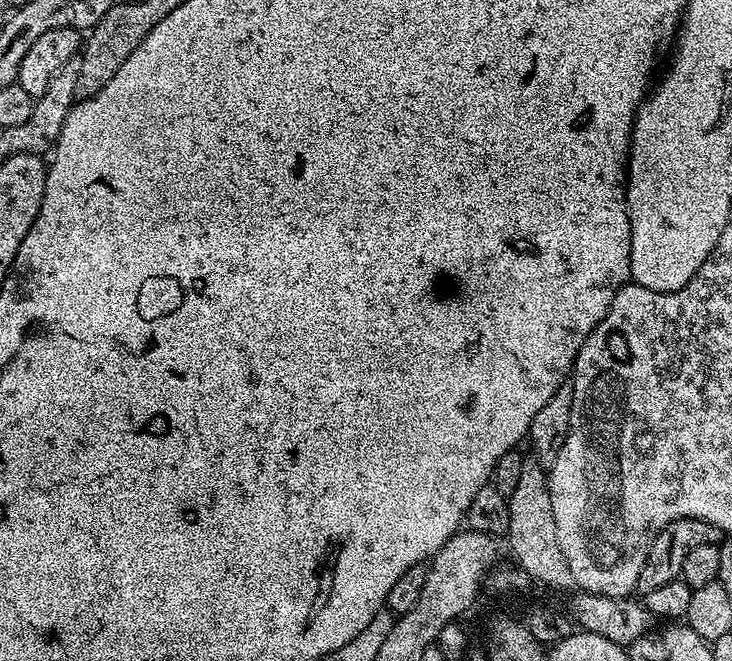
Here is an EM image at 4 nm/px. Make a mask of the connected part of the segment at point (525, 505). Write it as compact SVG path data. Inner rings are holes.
M525 465L514 492L508 497L508 509L510 510L510 526L508 527L506 543L510 546L515 563L535 583L538 581L554 590L572 590L575 587L575 580L570 572L569 563L566 562L565 555L562 554L561 547L558 546L557 527L554 526L554 514L550 503L547 475L539 465Z

